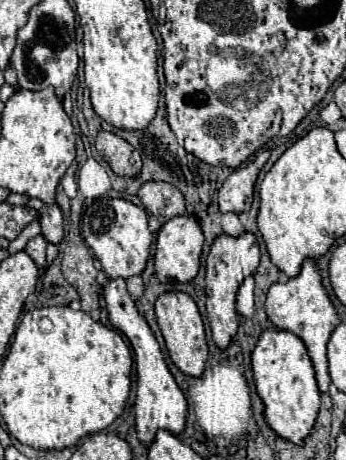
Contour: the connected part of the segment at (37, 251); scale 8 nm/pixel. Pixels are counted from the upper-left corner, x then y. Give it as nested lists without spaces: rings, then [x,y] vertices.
[[[43,236],[31,238],[31,240],[27,242],[27,246],[25,246],[25,252],[35,260],[35,264],[37,264],[39,268],[45,266],[45,248],[47,248],[47,242],[43,240]]]

